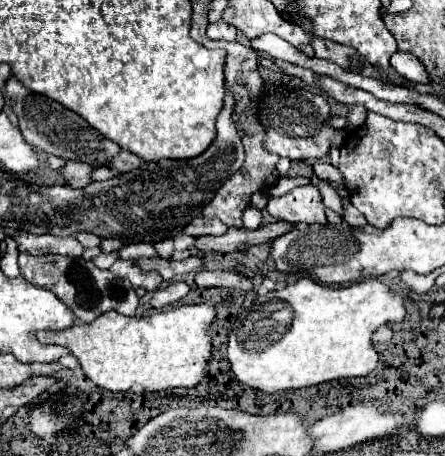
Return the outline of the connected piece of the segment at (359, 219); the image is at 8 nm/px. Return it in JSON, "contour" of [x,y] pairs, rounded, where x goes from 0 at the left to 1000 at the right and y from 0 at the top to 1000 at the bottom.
{"contour":[[[784,439],[771,443],[771,456],[775,456],[775,478],[771,482],[780,482],[789,496],[820,496],[825,491],[820,474]]]}

